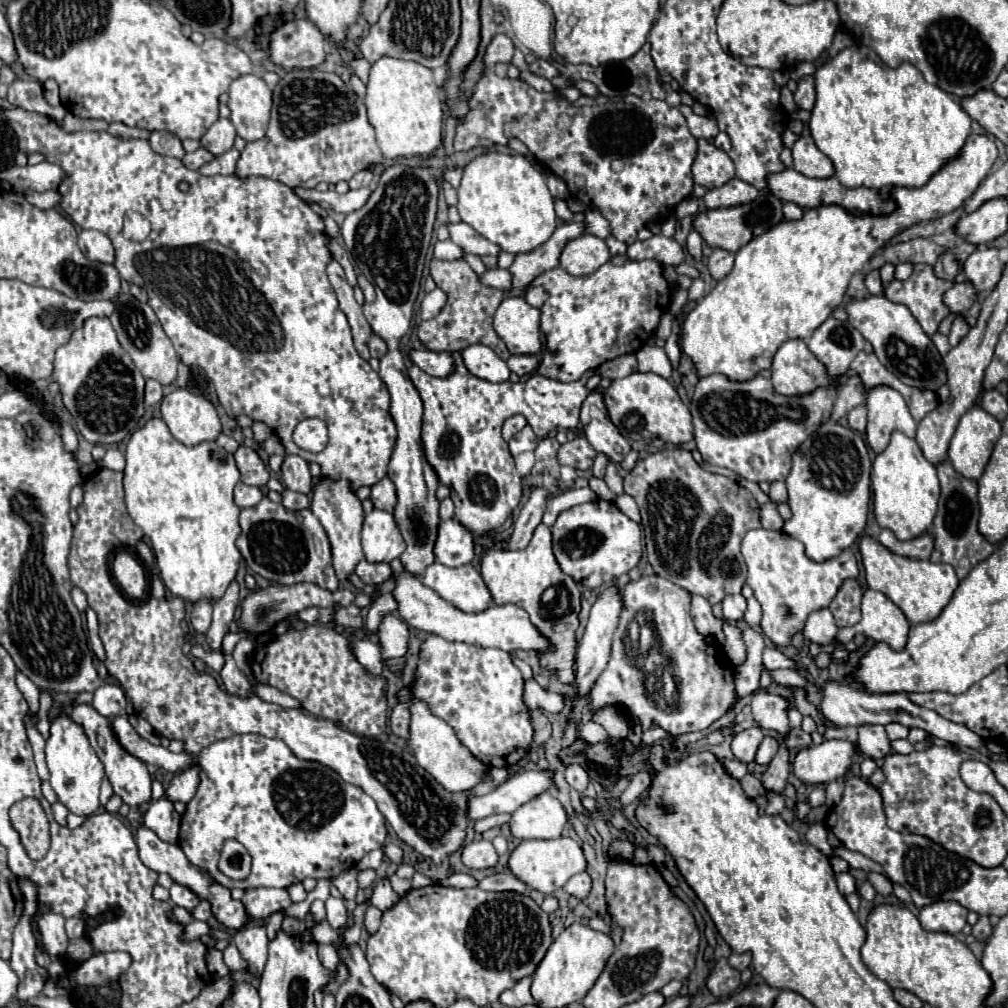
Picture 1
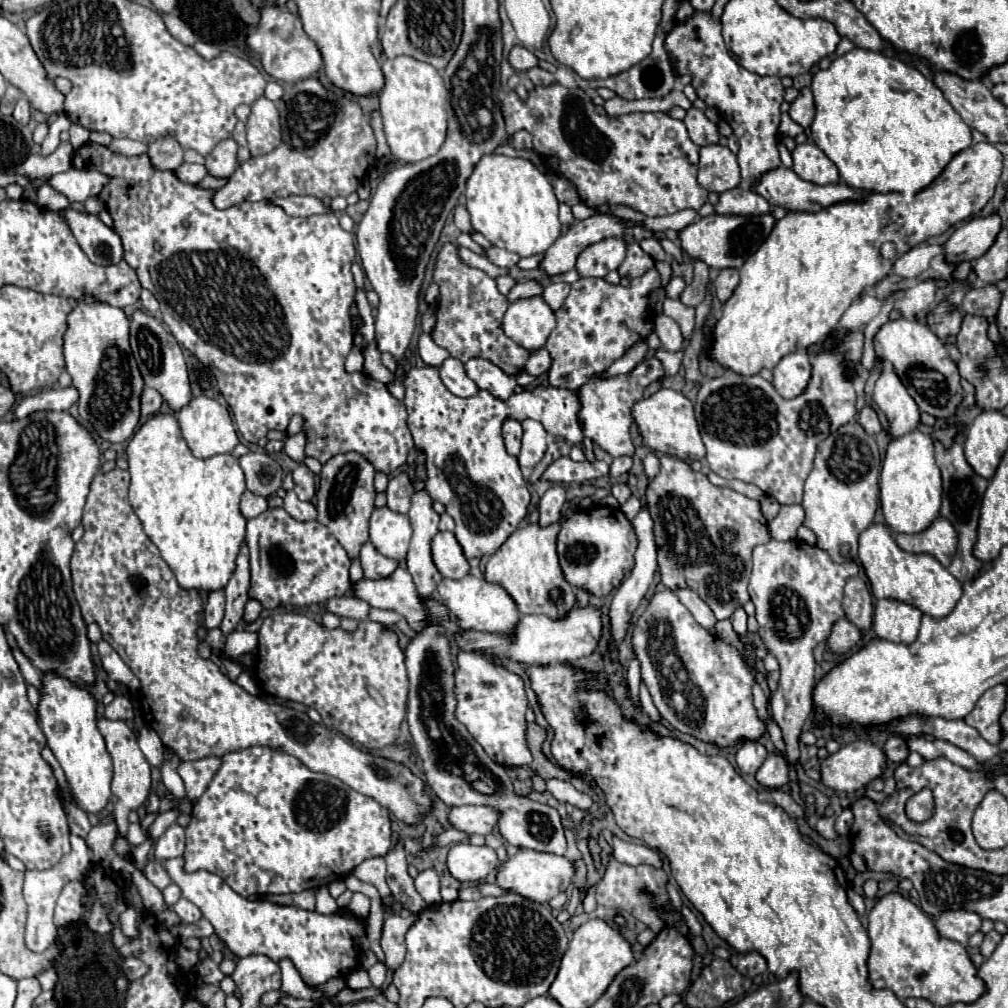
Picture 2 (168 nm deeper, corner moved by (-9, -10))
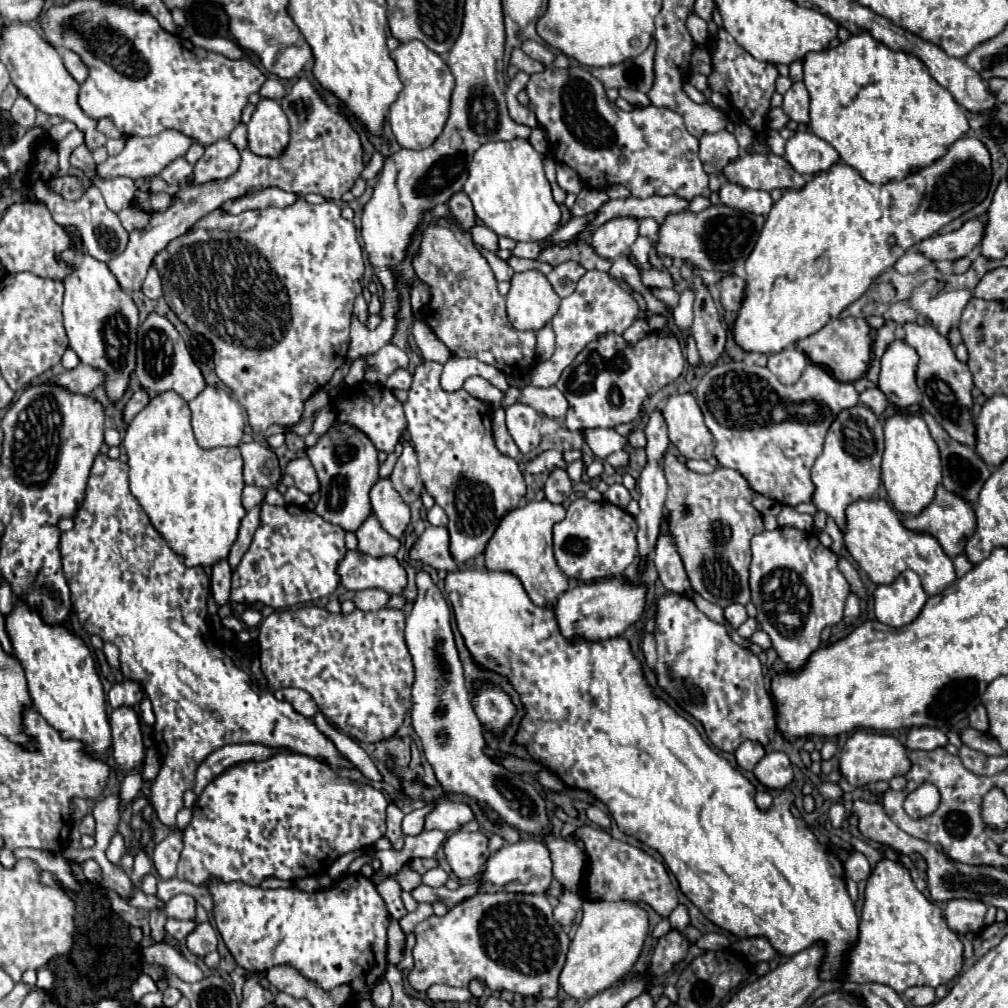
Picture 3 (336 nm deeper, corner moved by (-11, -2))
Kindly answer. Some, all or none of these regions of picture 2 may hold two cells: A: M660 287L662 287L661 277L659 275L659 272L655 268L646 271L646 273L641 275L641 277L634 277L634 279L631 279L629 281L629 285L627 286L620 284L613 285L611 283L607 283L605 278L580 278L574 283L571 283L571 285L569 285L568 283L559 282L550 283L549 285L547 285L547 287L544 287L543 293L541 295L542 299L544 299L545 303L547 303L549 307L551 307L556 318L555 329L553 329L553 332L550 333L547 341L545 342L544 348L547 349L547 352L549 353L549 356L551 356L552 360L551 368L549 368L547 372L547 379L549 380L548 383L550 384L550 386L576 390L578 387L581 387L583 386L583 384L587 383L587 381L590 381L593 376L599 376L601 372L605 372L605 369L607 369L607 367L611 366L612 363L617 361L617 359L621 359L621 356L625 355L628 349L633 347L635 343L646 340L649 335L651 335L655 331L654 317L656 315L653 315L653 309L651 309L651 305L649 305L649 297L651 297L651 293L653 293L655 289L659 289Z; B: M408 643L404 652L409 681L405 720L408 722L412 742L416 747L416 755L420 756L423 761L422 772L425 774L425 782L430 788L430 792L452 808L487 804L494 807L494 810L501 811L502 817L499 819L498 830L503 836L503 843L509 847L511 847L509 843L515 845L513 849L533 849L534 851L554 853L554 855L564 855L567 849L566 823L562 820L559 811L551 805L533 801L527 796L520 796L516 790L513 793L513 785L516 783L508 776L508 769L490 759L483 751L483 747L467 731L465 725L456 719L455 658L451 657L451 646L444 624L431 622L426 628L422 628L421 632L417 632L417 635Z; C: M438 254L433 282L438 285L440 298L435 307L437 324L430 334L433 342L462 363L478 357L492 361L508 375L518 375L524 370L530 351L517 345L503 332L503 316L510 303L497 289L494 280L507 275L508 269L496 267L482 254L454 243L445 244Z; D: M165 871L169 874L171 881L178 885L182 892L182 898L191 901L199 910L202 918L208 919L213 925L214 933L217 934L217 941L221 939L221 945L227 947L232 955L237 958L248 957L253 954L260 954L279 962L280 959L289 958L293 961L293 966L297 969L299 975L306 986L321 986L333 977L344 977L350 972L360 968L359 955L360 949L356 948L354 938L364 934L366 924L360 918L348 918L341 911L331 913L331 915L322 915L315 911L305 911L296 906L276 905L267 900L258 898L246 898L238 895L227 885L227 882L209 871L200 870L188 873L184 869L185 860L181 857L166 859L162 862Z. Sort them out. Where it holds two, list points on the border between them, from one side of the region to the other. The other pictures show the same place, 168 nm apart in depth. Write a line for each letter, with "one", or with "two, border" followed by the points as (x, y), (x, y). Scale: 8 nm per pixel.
A: two, border (570, 285), (564, 301), (553, 311)
B: one
C: two, border (458, 247), (456, 249), (457, 255), (466, 265), (479, 268), (493, 279)
D: one

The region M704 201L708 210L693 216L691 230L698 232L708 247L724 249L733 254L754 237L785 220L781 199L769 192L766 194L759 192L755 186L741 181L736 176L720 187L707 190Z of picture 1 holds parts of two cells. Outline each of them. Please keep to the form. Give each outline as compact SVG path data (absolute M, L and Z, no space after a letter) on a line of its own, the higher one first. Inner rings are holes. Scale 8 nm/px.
M736 176L720 187L707 190L705 205L707 209L719 209L747 204L759 197L759 190Z
M759 192L759 197L747 204L698 212L696 216L693 216L691 230L698 232L708 247L724 249L724 251L735 254L754 237L758 237L770 227L785 220L782 214L782 204L783 201L771 193Z

